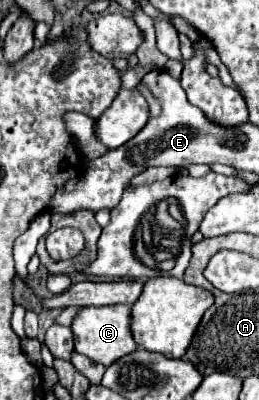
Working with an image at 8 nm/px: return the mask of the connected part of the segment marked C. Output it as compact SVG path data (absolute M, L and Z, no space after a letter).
M127 305L81 307L71 323L75 351L101 365L111 365L119 357L131 353L135 349L135 341L129 333L129 313L131 313L131 309Z

